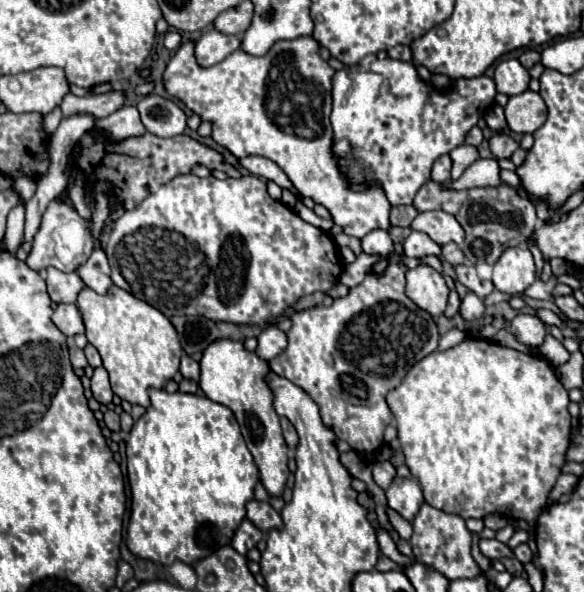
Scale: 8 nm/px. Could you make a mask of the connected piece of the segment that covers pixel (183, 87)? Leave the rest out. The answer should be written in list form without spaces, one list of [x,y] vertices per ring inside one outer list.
[[[314,37],[278,41],[264,57],[252,57],[250,53],[238,49],[212,67],[198,65],[194,45],[196,41],[190,39],[178,47],[178,51],[164,69],[162,81],[168,95],[180,99],[194,115],[212,125],[212,139],[218,145],[228,149],[236,159],[260,155],[274,161],[288,175],[288,179],[300,191],[302,197],[310,197],[314,203],[324,205],[332,213],[334,223],[340,225],[346,235],[362,239],[366,233],[374,229],[390,229],[388,213],[392,205],[384,197],[380,185],[376,185],[376,181],[368,181],[362,191],[354,191],[352,185],[348,185],[348,175],[340,169],[336,155],[332,153],[330,111],[332,77],[336,71],[320,57],[320,45],[316,45]]]

